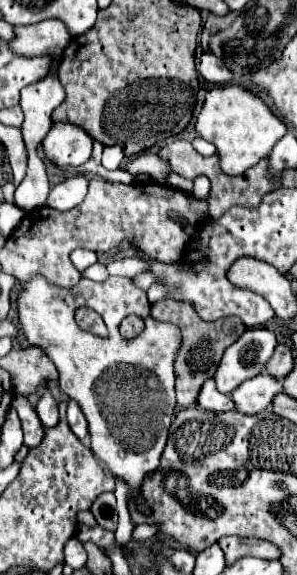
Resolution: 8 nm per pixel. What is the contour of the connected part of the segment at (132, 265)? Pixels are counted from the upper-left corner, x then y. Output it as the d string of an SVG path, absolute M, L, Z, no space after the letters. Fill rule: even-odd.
M124 258L124 260L116 260L116 262L108 262L106 270L110 276L124 276L124 278L134 278L136 274L142 274L148 270L148 266L144 264L144 260L138 258Z

